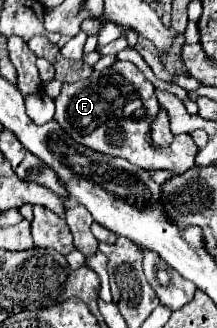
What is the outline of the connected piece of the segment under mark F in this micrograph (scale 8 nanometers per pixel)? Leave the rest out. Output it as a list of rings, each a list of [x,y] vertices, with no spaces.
[[[116,62],[102,72],[92,72],[90,78],[78,80],[78,82],[64,82],[62,90],[56,98],[56,114],[54,120],[70,134],[76,142],[82,142],[84,146],[92,146],[92,150],[104,152],[104,154],[114,154],[122,156],[128,162],[146,168],[146,170],[172,170],[176,174],[184,174],[192,164],[194,164],[194,140],[190,134],[178,134],[174,142],[166,150],[158,150],[150,142],[150,122],[158,114],[158,100],[154,86],[142,76],[142,72],[132,64],[132,62]]]

